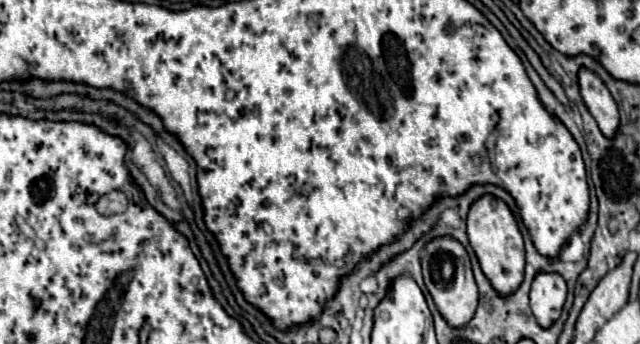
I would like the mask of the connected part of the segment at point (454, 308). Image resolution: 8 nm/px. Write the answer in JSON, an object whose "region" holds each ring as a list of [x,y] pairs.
{"region":[[[450,236],[434,238],[432,242],[428,242],[428,246],[424,248],[424,254],[420,254],[420,258],[422,258],[424,284],[432,296],[438,312],[442,314],[442,318],[452,328],[466,326],[478,308],[478,288],[476,288],[476,282],[472,276],[468,254],[462,248],[462,244]]]}

